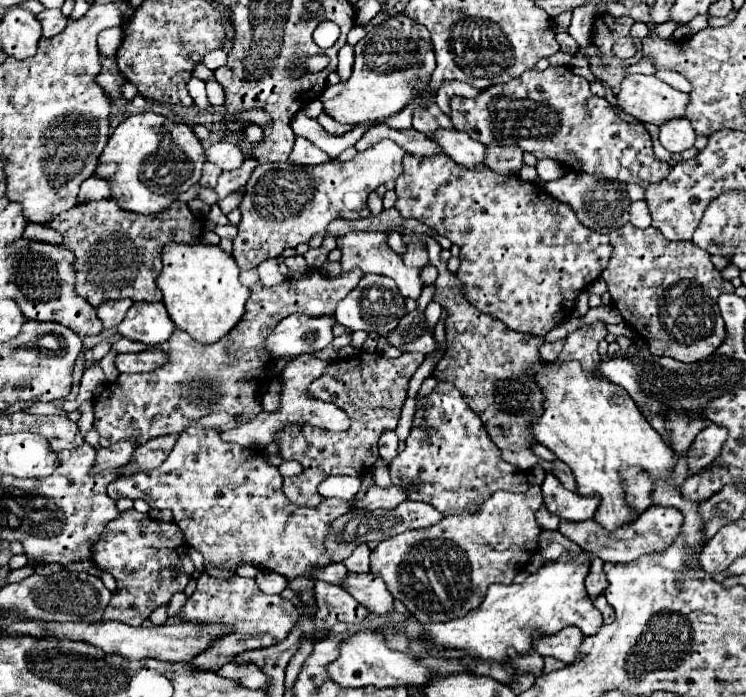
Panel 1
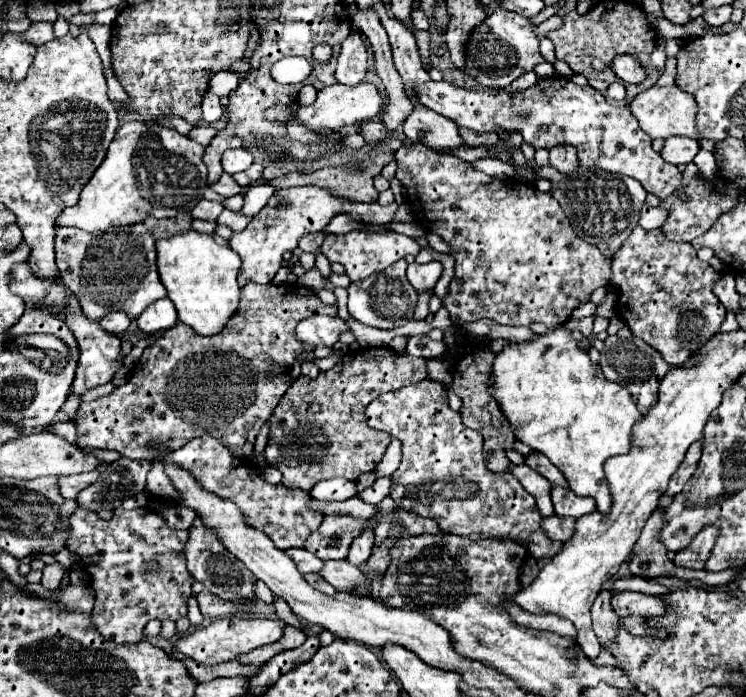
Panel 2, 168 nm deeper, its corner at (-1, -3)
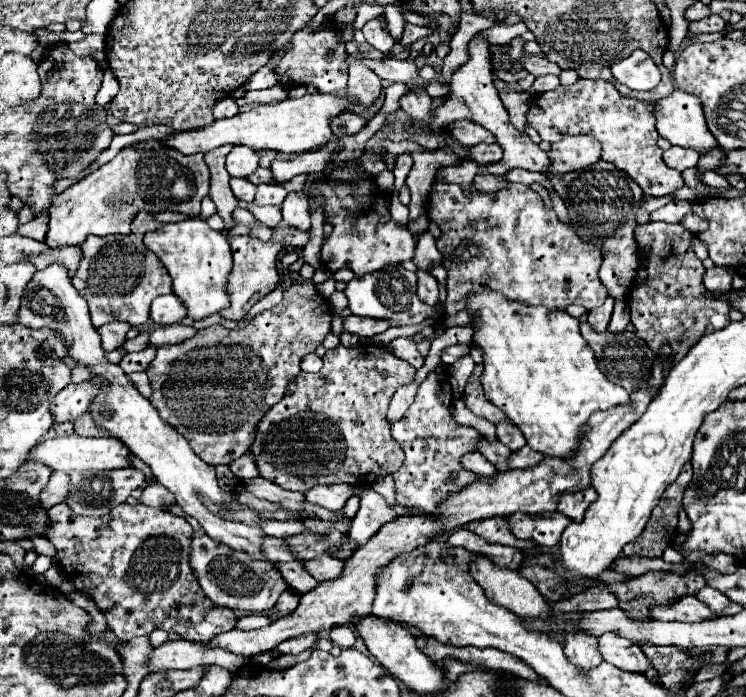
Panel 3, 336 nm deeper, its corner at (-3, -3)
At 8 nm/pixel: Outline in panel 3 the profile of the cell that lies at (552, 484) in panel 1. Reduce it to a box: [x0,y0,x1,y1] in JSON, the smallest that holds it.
[557,488,597,522]

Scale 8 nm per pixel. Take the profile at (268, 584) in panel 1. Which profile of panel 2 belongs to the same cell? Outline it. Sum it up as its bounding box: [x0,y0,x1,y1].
[273,597,304,631]

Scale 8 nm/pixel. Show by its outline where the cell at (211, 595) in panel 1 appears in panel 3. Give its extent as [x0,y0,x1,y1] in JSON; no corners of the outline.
[277,634,317,654]

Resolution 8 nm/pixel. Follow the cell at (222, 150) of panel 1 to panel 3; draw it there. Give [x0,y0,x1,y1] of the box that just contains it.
[227,146,259,176]

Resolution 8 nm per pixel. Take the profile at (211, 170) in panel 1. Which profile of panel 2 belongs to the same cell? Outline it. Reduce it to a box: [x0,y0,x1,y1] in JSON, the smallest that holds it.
[209,172,241,196]

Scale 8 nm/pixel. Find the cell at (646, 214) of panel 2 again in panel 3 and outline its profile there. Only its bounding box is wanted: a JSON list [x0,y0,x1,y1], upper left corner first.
[651,200,693,222]

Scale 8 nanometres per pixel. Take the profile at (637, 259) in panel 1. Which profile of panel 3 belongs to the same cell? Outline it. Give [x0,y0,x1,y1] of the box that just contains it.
[627,222,729,364]

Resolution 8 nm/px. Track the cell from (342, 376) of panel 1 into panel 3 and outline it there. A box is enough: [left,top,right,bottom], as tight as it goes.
[249,346,417,494]

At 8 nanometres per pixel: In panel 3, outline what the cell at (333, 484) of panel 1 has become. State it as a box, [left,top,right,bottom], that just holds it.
[305,484,353,510]

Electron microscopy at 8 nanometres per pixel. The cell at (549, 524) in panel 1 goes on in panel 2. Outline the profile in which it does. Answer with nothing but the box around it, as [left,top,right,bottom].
[511,464,553,518]

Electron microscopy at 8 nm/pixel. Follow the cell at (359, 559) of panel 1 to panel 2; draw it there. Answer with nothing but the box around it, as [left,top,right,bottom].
[347,532,375,566]

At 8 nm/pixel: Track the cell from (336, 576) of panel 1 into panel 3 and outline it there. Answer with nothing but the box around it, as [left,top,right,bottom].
[261,536,295,562]

